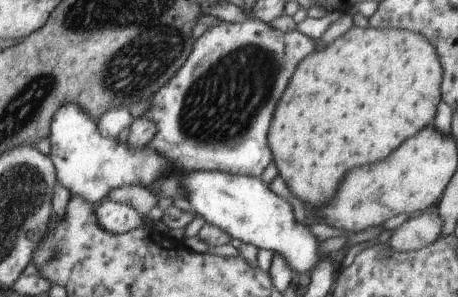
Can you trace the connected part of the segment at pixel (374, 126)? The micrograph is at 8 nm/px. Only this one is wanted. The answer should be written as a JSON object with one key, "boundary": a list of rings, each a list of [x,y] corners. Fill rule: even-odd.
{"boundary":[[[353,26],[324,50],[304,58],[276,106],[268,134],[274,164],[288,190],[314,208],[328,204],[348,170],[384,160],[406,138],[433,124],[441,101],[442,77],[442,65],[434,45],[411,29]]]}

